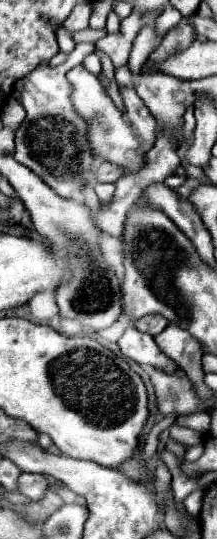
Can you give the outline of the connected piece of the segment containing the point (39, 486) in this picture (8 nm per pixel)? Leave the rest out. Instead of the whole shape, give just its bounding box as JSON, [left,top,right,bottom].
[17,473,49,501]

